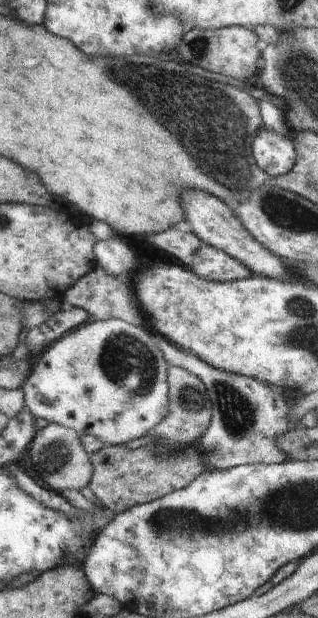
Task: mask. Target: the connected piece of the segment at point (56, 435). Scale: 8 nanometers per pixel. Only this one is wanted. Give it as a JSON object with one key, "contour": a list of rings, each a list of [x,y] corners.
{"contour":[[[50,423],[35,433],[30,442],[30,459],[38,477],[48,483],[50,489],[62,494],[64,489],[81,490],[86,487],[93,474],[91,457],[83,446],[81,433],[76,430]]]}

